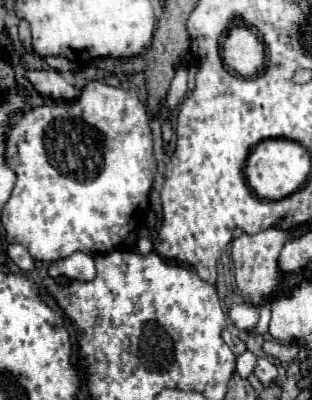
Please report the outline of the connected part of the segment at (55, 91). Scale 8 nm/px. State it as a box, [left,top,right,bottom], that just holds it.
[27,69,79,101]

